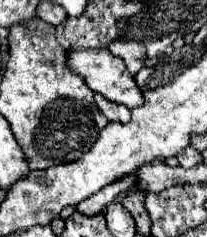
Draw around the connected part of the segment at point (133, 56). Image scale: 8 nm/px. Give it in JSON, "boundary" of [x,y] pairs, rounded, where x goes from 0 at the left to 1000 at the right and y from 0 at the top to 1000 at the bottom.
{"boundary":[[[546,173],[546,181],[527,181],[517,207],[527,207],[546,232],[565,232],[565,241],[585,241],[585,249],[604,257],[614,300],[623,300],[633,316],[662,316],[662,300],[691,283],[691,257],[710,249],[710,241],[700,241],[700,207],[691,207],[671,181],[652,181],[652,173],[623,173],[623,181]]]}

